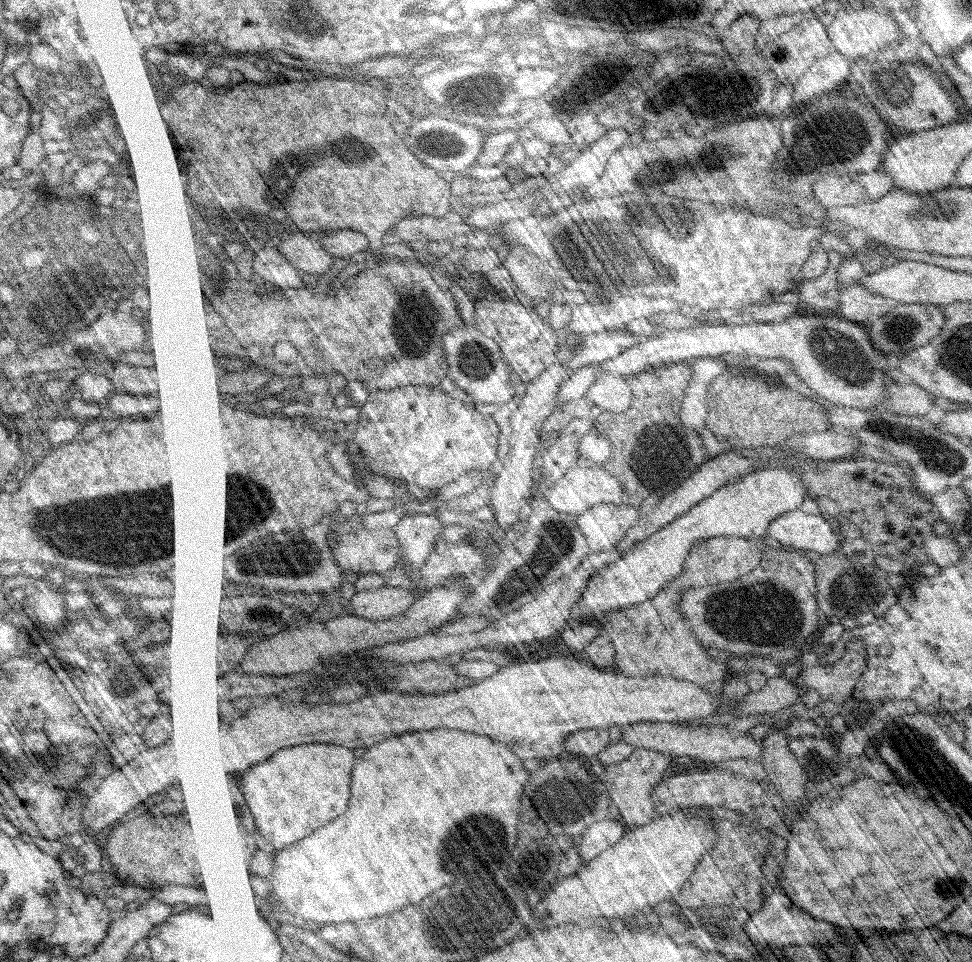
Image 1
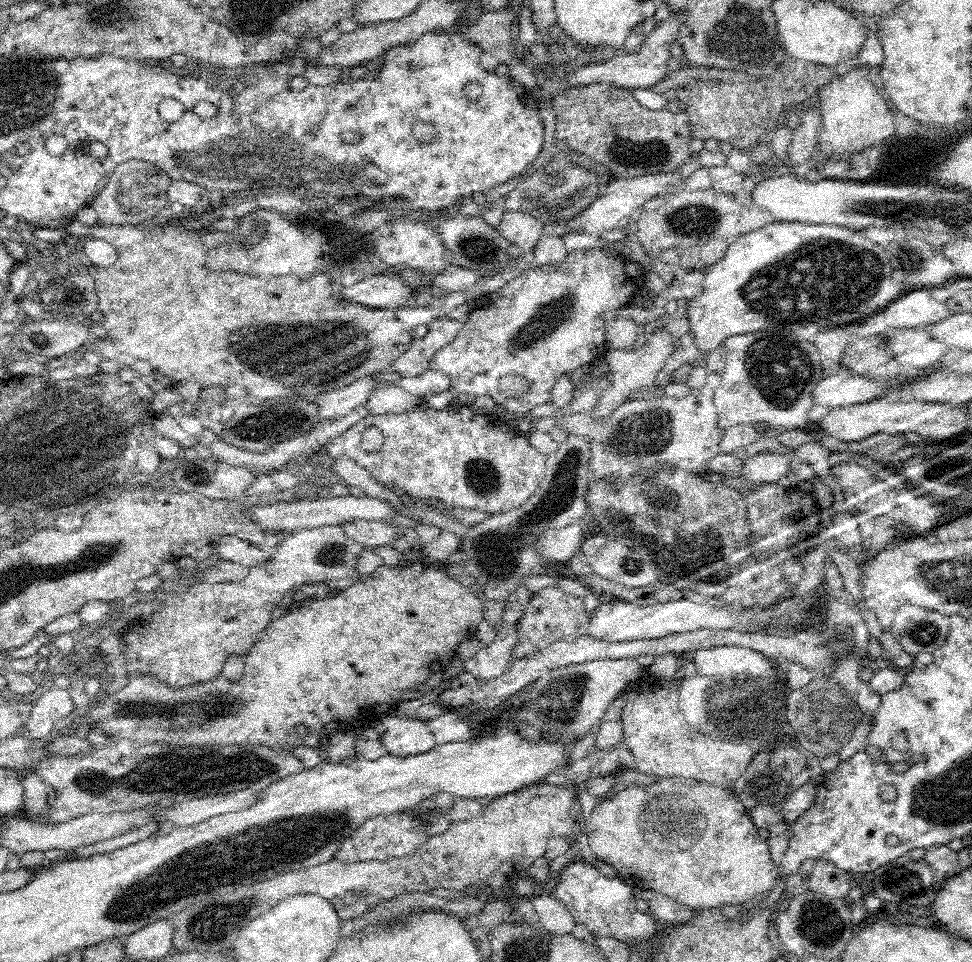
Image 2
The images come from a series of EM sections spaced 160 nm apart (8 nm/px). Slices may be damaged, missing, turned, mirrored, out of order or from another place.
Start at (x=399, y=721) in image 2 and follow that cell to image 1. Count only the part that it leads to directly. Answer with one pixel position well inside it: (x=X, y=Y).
(x=380, y=605)

